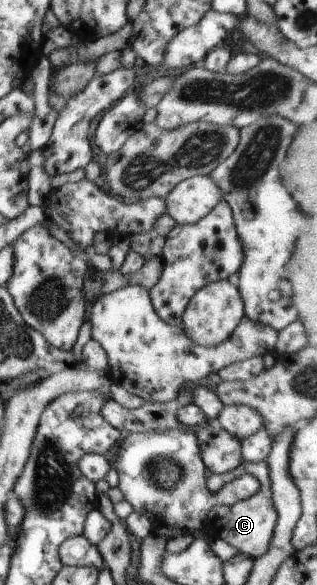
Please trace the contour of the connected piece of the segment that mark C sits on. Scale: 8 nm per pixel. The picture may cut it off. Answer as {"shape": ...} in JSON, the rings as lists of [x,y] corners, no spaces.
{"shape":[[[242,461],[239,466],[231,470],[231,472],[219,475],[210,473],[206,478],[206,489],[209,490],[209,492],[217,492],[223,485],[244,474],[252,475],[253,478],[257,479],[259,490],[257,490],[253,496],[249,496],[246,500],[235,502],[232,506],[213,506],[213,508],[207,512],[204,531],[208,540],[224,540],[226,544],[233,546],[238,553],[251,556],[251,558],[255,559],[260,558],[267,551],[278,518],[277,511],[272,502],[267,461]]]}

